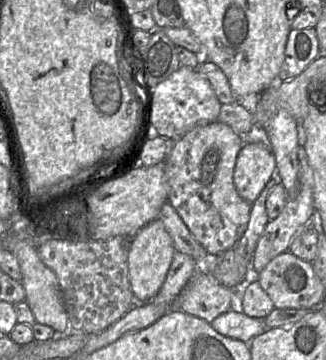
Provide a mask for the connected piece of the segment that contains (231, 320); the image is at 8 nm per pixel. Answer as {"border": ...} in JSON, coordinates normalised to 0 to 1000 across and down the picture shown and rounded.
{"border":[[[712,858],[663,881],[644,903],[669,925],[752,953],[819,917],[810,886],[770,883]]]}

